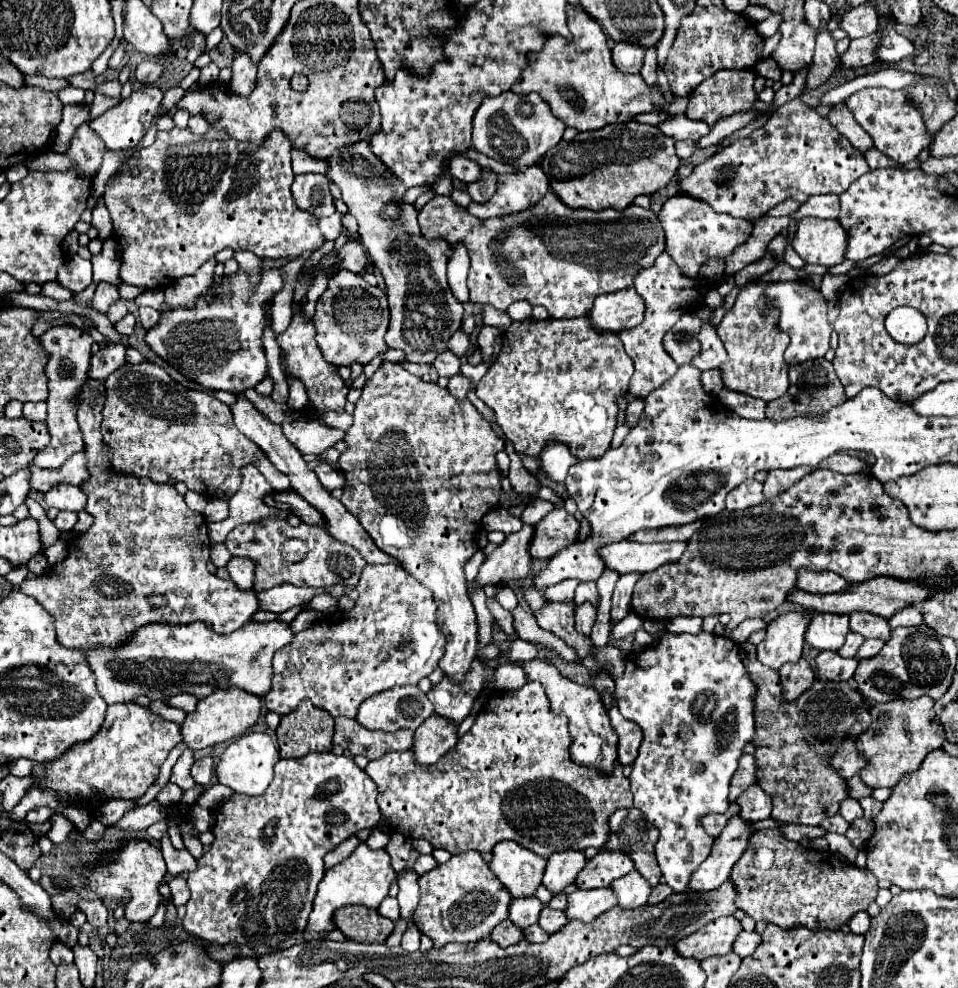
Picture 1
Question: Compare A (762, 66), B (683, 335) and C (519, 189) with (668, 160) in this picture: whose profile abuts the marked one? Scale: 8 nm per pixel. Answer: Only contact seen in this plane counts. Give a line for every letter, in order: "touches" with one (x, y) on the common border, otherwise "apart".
A: apart
B: apart
C: touches (546, 175)

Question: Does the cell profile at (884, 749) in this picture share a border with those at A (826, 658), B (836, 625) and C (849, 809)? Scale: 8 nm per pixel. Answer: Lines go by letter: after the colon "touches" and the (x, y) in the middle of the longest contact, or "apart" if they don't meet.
A: apart
B: apart
C: apart

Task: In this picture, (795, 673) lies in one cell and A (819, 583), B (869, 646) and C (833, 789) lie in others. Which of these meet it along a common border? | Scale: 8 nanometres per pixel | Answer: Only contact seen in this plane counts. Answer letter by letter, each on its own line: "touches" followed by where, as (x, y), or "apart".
A: apart
B: apart
C: touches (799, 695)

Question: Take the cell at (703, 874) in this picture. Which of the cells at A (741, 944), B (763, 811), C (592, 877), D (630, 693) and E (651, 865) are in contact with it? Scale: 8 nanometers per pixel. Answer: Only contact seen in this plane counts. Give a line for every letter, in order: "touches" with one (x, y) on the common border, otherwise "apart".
A: apart
B: touches (744, 819)
C: apart
D: touches (700, 864)
E: apart

